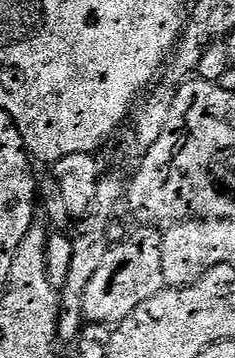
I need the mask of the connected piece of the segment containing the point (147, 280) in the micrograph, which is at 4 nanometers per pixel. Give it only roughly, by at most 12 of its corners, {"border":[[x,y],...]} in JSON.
{"border":[[152,227],[114,243],[80,315],[116,326],[165,291]]}

